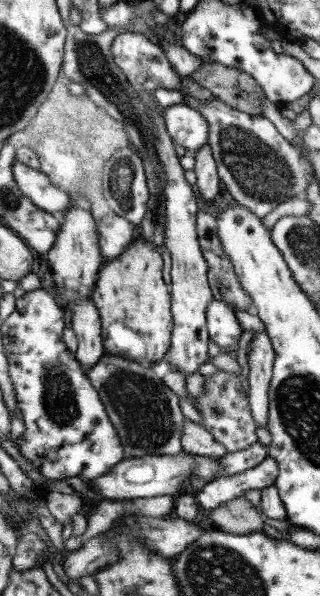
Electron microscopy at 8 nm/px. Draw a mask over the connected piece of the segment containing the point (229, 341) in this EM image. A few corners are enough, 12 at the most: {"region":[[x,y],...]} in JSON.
{"region":[[212,300],[209,335],[224,352],[236,352],[242,326],[233,307]]}

